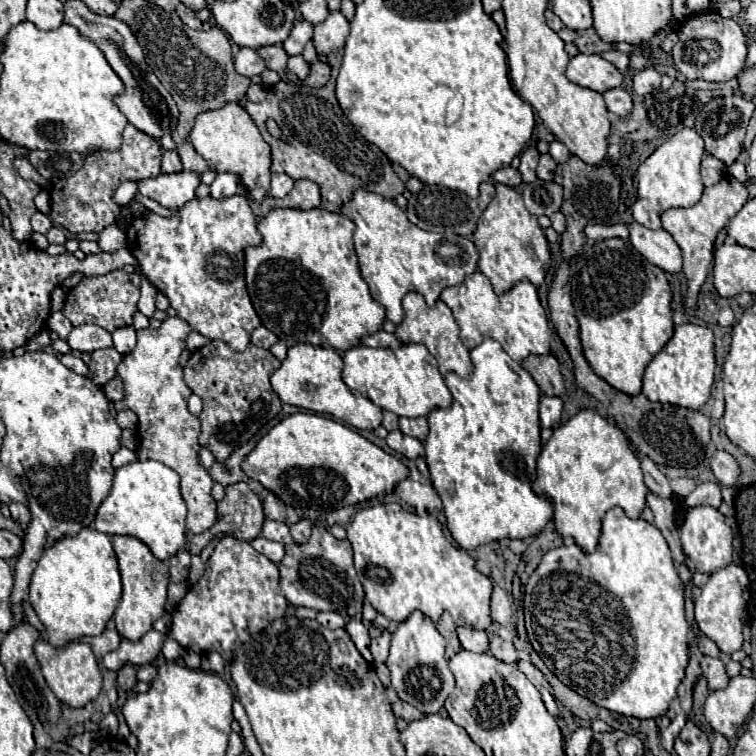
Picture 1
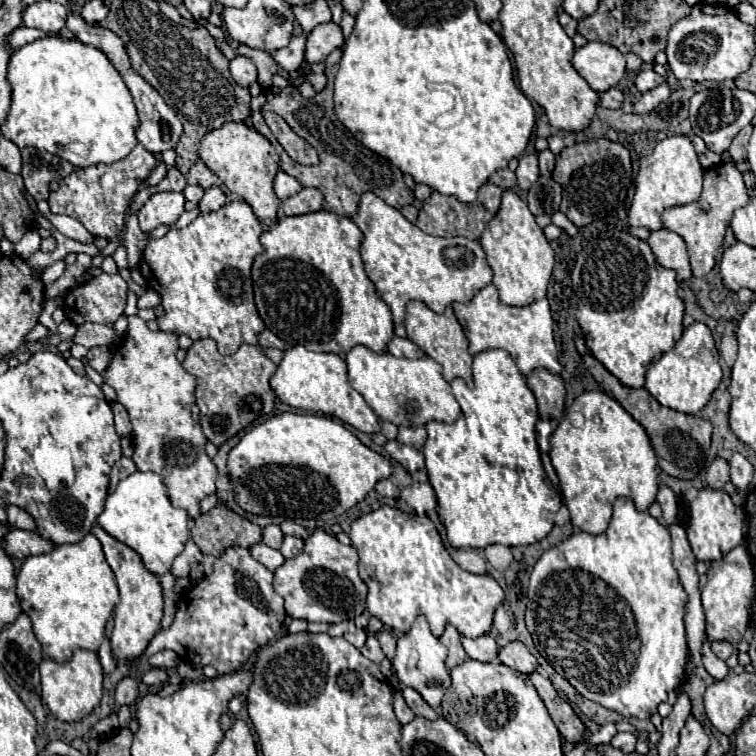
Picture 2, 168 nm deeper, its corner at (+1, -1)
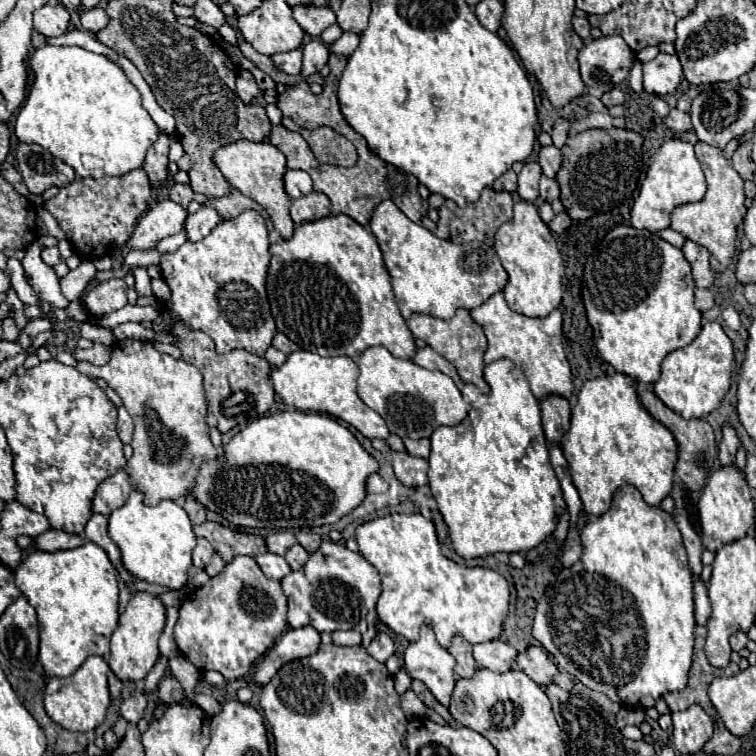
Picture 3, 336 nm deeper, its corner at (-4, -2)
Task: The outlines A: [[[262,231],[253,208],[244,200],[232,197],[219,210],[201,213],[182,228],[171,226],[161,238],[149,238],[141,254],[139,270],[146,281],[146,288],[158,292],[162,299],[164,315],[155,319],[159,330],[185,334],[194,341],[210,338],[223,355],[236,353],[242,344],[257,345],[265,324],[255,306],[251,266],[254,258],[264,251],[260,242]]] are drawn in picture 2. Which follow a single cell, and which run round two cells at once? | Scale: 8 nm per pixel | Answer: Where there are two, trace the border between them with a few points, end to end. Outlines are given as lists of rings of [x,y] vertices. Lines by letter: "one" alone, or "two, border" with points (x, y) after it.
A: one

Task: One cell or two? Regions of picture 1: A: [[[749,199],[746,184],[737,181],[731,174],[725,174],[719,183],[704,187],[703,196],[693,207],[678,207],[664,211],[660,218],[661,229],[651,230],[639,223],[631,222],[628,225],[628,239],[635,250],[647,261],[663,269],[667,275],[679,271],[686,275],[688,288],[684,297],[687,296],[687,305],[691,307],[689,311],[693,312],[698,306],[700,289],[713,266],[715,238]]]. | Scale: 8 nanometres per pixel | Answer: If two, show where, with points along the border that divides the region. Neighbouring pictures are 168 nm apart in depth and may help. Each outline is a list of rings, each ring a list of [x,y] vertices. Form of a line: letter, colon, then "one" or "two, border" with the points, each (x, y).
A: two, border (662, 228), (680, 248), (682, 270)

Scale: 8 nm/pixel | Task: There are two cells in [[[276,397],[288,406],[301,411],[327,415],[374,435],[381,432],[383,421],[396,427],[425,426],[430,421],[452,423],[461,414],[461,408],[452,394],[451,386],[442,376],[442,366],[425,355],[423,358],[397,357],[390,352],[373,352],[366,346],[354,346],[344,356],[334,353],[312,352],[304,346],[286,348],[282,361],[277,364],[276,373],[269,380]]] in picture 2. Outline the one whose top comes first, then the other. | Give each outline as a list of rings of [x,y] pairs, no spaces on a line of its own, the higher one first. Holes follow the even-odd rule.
[[[299,345],[286,348],[269,383],[276,397],[288,406],[333,417],[365,434],[381,432],[382,418],[368,406],[361,394],[350,386],[343,355],[312,352]]]
[[[354,346],[345,355],[348,381],[354,391],[361,394],[368,406],[376,412],[383,421],[392,422],[396,427],[425,426],[430,421],[452,423],[461,414],[461,408],[452,394],[451,386],[442,376],[442,366],[425,355],[423,358],[397,357],[390,352],[373,352],[366,346]]]

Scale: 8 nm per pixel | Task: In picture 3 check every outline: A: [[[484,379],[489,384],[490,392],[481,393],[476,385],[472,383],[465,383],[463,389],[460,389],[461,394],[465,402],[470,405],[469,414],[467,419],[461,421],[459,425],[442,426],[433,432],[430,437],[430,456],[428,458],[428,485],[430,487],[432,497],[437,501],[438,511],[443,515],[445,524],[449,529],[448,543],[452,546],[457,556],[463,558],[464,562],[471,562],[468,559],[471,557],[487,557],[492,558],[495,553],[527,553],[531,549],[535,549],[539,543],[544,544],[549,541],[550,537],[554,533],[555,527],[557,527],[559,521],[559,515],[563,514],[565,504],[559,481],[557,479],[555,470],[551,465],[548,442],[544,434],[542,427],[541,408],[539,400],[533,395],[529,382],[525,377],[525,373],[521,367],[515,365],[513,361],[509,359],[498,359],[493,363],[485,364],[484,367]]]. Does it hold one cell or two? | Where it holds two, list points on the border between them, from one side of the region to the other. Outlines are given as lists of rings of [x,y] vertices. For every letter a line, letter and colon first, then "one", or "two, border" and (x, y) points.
A: one

